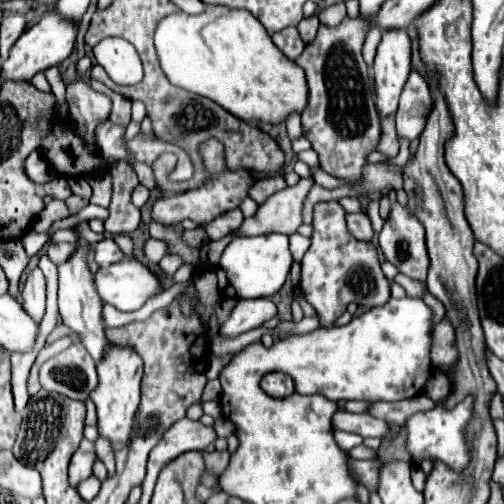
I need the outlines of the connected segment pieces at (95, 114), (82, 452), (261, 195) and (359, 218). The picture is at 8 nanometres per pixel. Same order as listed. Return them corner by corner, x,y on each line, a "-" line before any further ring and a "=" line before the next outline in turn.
84,78
68,82
66,98
72,106
72,122
76,122
76,132
84,138
84,142
92,142
96,118
108,118
112,100
106,94
96,92
=
82,438
80,448
74,452
72,460
70,460
70,484
78,486
78,482
86,480
88,476
92,476
92,466
96,460
96,450
94,450
94,442
=
281,174
258,179
249,190
248,196
257,204
262,205
270,196
287,187
285,178
=
346,214
346,224
348,224
348,232
356,238
356,240
370,240
374,236
372,226
370,226
370,218
364,214

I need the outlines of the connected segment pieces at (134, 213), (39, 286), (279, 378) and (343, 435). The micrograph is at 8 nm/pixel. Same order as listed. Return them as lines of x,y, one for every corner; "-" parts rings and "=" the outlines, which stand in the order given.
130,188
130,199
111,201
110,216
104,220
106,234
112,234
112,236
132,234
138,228
138,224
140,224
140,210
131,202
132,189
=
38,266
28,274
22,296
24,296
24,310
36,322
40,322
44,316
44,308
46,308
46,278
=
270,372
262,378
262,390
274,398
286,398
296,392
294,380
284,372
=
334,432
334,438
336,438
336,444
338,444
344,452
350,452
354,446
360,446
360,444
362,444
362,436
350,434
350,432

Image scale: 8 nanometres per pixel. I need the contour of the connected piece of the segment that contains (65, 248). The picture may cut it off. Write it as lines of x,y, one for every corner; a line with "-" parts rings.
50,242
48,248
46,248
46,254
58,266
60,262
66,262
68,260
68,254
72,254
72,246
74,244
68,244
68,242
58,242
58,244

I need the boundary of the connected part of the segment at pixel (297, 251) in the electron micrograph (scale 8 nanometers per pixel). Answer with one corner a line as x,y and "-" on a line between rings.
294,233
290,235
289,237
290,251
293,259
299,264
301,263
301,260
305,252
308,250
310,243
311,241
309,238
303,237
299,233

